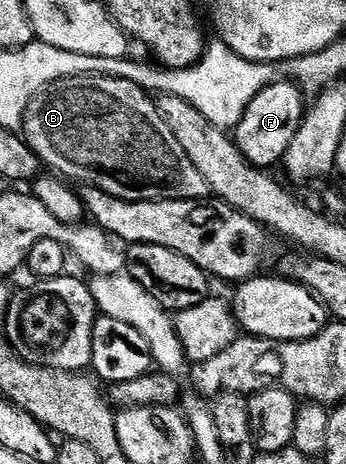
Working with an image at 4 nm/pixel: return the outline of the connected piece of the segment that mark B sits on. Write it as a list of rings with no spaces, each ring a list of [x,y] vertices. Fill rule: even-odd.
[[[65,77],[62,81],[54,81],[46,89],[42,89],[28,103],[28,111],[22,120],[21,132],[26,138],[26,142],[32,147],[32,151],[42,160],[43,166],[50,165],[55,174],[69,179],[74,183],[85,183],[94,185],[100,191],[108,191],[108,195],[116,195],[125,201],[167,201],[168,199],[188,199],[189,201],[201,201],[211,196],[208,183],[196,167],[192,167],[192,159],[184,155],[184,147],[180,147],[176,135],[172,135],[172,127],[164,123],[160,115],[155,98],[141,89],[136,83],[128,83],[128,79],[114,79],[112,77]]]

